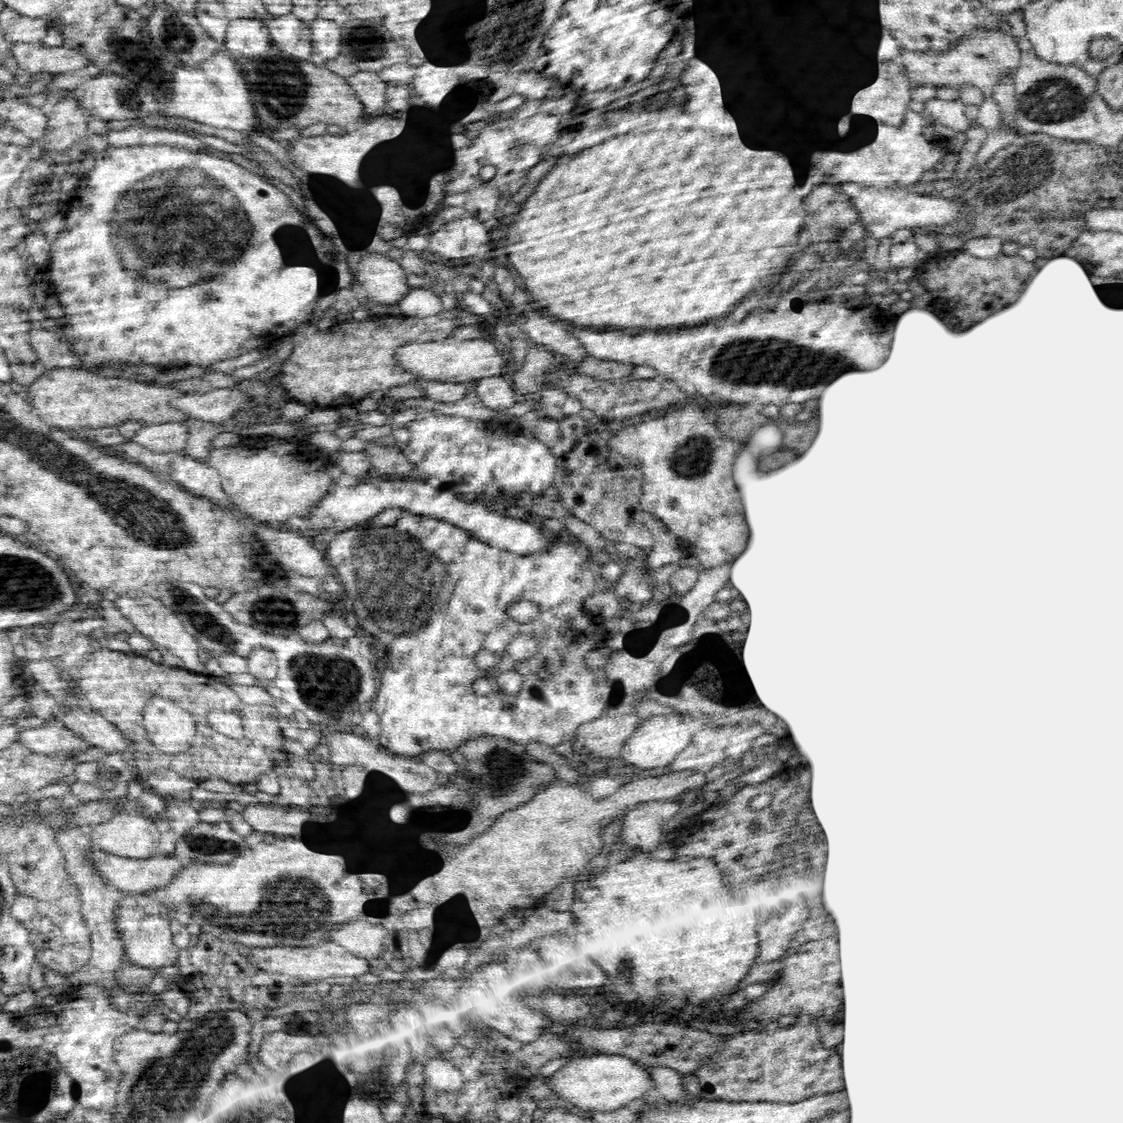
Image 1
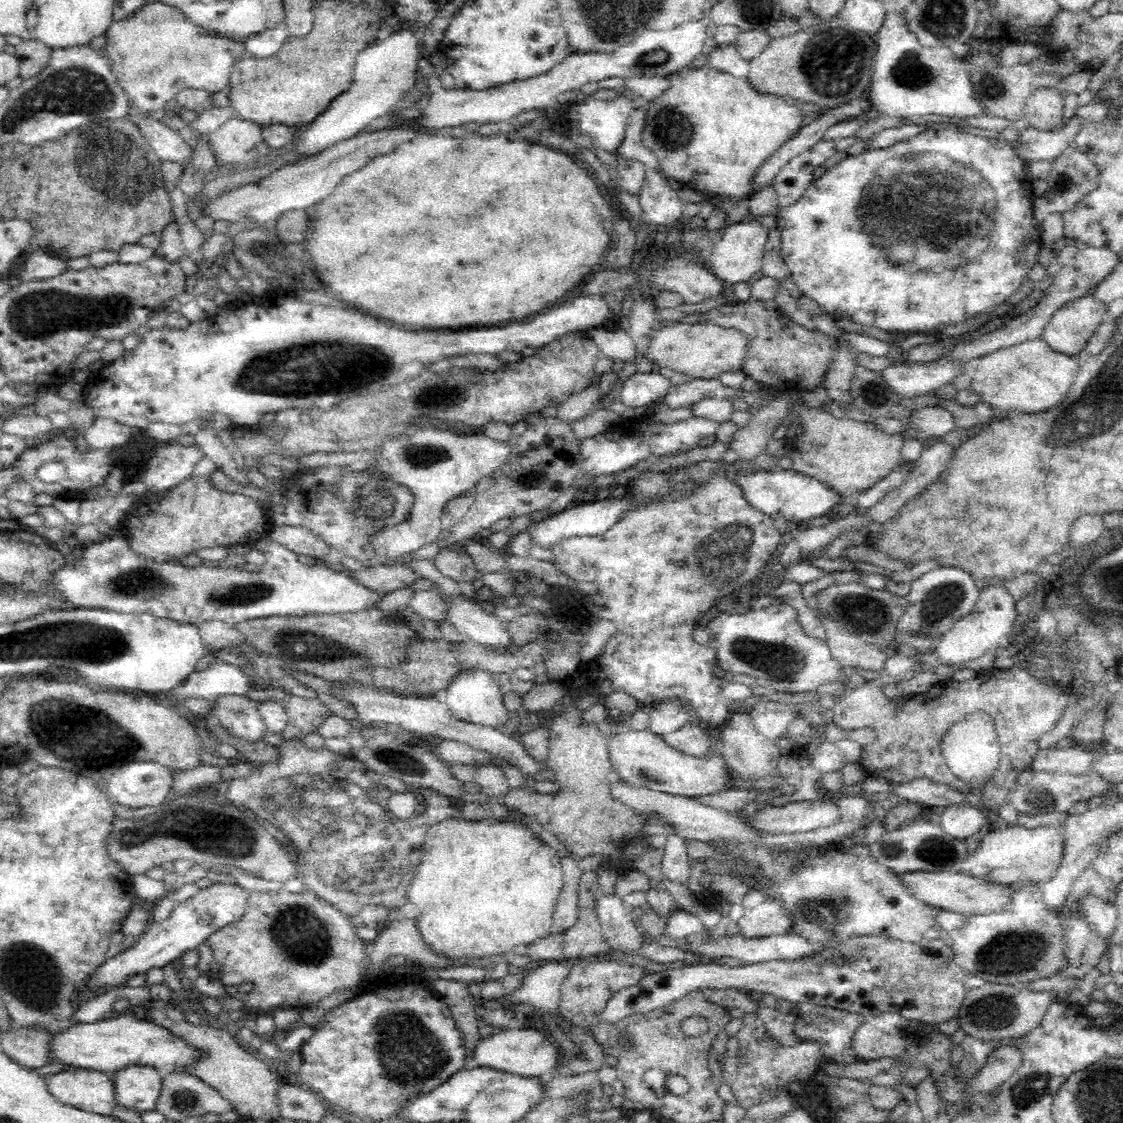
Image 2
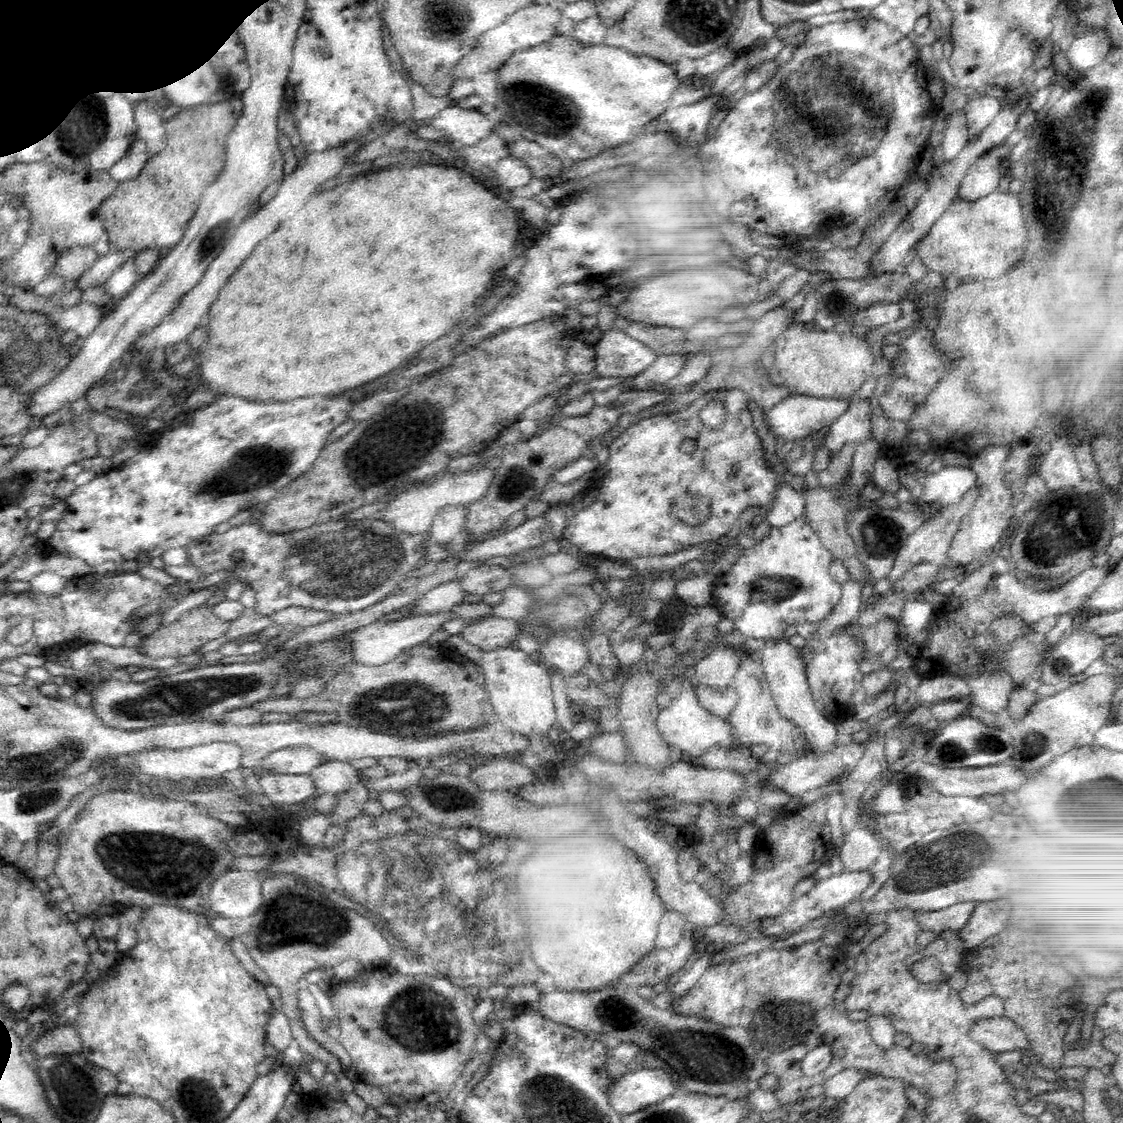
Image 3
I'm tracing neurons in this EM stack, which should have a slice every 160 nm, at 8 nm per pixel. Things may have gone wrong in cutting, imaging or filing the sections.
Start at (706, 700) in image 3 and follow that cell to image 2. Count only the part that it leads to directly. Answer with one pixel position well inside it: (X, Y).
(691, 740)

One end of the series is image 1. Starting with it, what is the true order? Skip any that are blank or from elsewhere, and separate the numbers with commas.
1, 2, 3

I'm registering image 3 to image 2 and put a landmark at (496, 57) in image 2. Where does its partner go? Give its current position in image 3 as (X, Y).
(341, 103)

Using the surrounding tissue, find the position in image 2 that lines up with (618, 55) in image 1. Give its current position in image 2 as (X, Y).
(499, 60)

